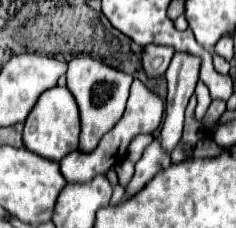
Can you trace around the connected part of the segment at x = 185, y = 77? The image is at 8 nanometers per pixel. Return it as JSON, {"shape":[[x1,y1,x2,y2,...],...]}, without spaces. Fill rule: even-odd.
{"shape":[[175,53,165,73,169,93,165,105,165,121,161,125,159,139,163,143,163,149,167,149,169,153,175,149,175,145,181,139,183,113,199,81,199,67,201,67,201,57,189,53]]}

